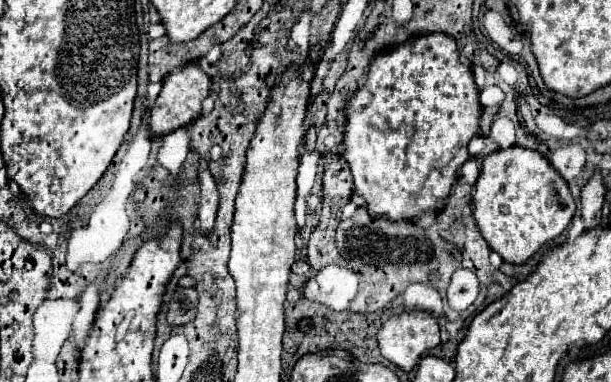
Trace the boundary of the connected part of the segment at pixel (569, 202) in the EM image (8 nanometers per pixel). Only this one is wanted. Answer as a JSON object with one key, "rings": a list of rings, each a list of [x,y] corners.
{"rings":[[[517,145],[489,153],[483,159],[471,205],[483,239],[503,261],[513,265],[525,263],[537,249],[557,239],[577,209],[567,181],[553,169],[549,159],[539,151]]]}

